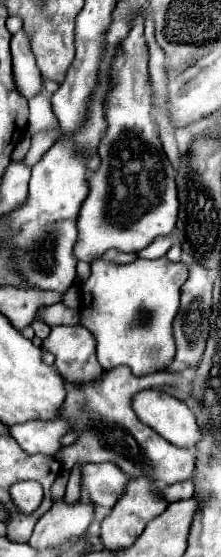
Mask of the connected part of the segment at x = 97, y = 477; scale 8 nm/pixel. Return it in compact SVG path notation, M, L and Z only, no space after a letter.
M111 462L81 466L81 490L95 506L113 508L127 480L127 474L123 474L119 466L111 466Z

